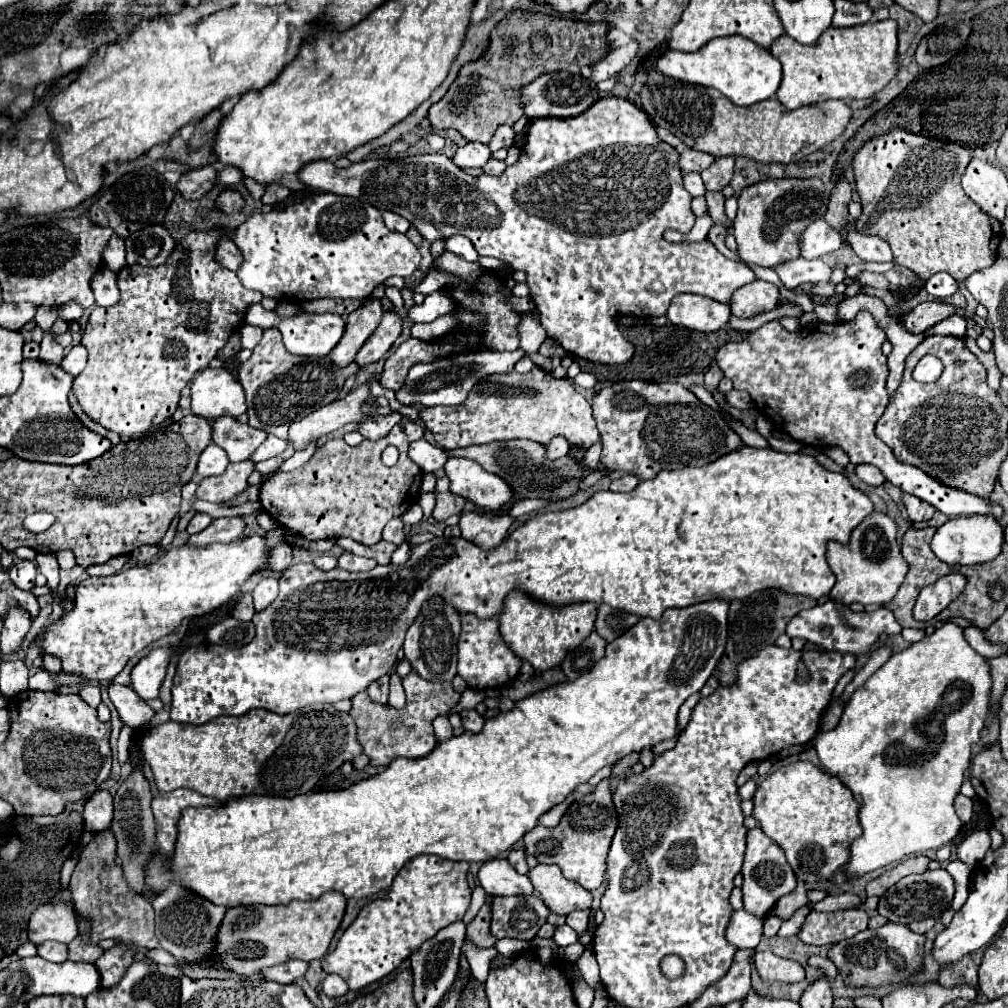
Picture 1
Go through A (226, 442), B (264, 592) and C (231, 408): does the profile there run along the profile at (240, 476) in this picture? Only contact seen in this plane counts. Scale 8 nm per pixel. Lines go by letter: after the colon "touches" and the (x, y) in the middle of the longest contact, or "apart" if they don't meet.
A: touches (239, 461)
B: apart
C: apart

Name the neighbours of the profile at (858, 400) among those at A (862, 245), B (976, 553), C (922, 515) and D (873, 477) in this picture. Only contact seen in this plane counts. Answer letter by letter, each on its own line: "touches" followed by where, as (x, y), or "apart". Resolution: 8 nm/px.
A: apart
B: touches (975, 514)
C: touches (921, 499)
D: touches (876, 468)

